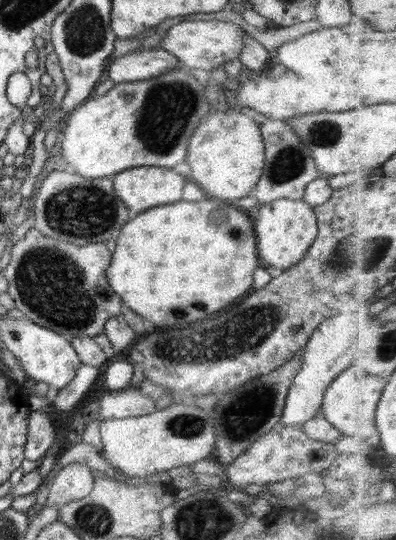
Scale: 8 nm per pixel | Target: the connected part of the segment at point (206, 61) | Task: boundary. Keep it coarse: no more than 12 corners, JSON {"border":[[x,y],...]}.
{"border":[[233,22],[173,25],[158,47],[182,68],[211,71],[238,58],[245,31]]}

